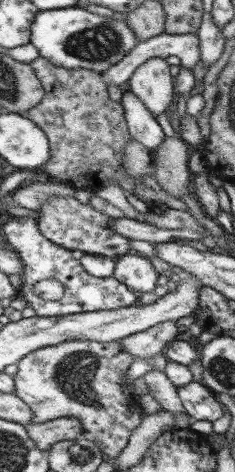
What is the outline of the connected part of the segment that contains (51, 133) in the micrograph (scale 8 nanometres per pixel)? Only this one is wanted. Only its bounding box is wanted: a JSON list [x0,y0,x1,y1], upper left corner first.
[27,56,137,194]

